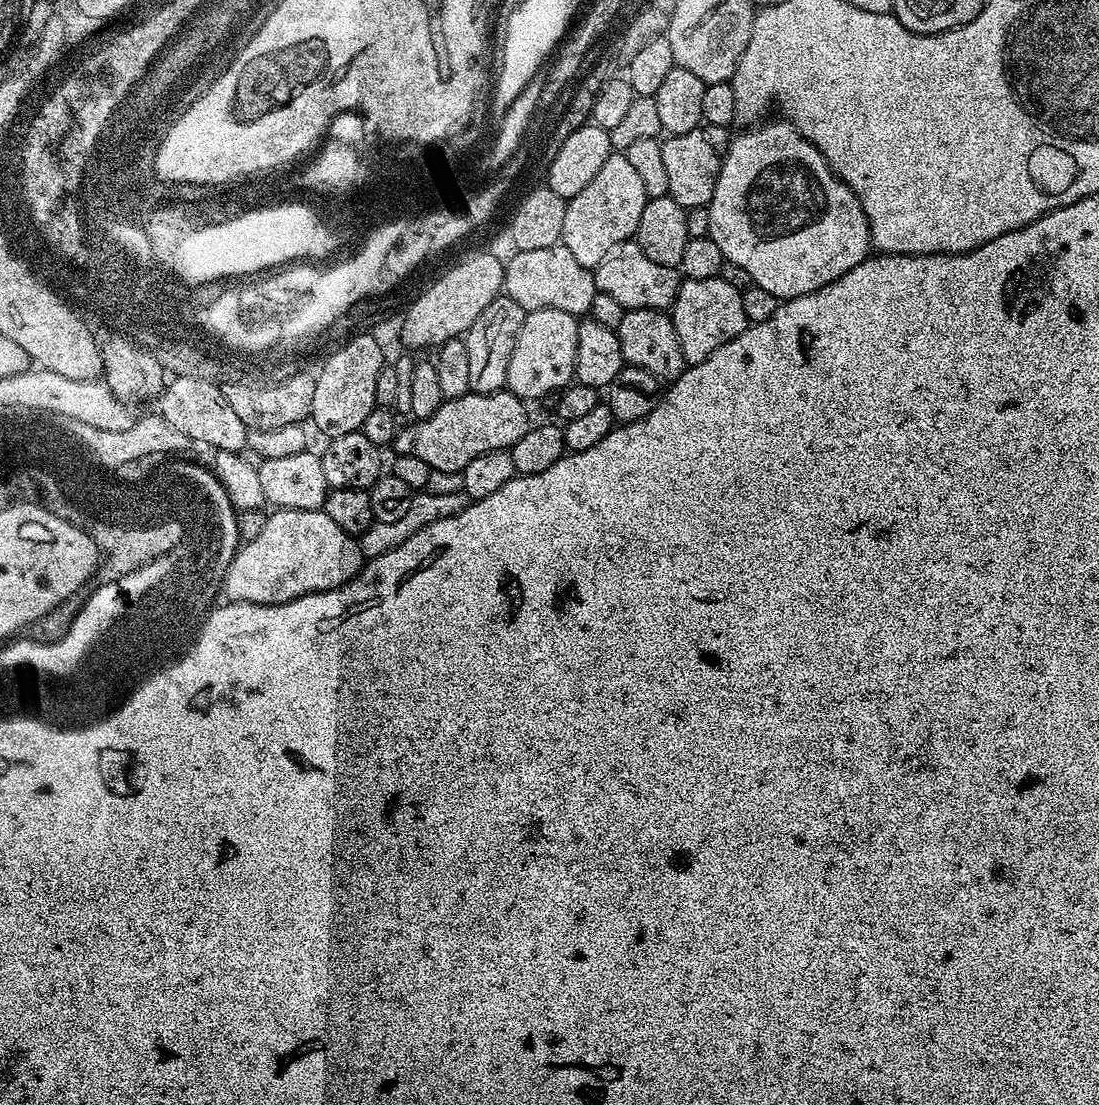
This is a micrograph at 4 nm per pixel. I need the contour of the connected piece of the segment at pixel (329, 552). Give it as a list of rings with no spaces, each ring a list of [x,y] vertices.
[[[282,508],[273,511],[265,518],[265,526],[259,531],[258,536],[252,541],[246,541],[239,545],[236,553],[233,554],[232,561],[229,568],[225,572],[222,592],[223,595],[228,596],[229,601],[238,604],[285,604],[294,598],[302,598],[306,594],[314,594],[315,592],[325,592],[326,590],[334,590],[342,587],[343,584],[348,584],[352,579],[360,573],[366,563],[365,556],[360,549],[359,539],[350,534],[346,534],[346,530],[342,530],[342,526],[337,526],[333,520],[330,519],[330,514],[326,514],[323,510],[315,508],[314,510],[290,510],[289,508]]]

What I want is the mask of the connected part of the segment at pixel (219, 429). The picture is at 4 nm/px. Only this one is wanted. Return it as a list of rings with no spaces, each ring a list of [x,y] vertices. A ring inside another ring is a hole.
[[[203,375],[177,376],[169,379],[158,397],[158,414],[185,440],[197,440],[216,452],[245,451],[249,428],[238,418],[234,406],[226,402],[226,396],[215,379],[203,380]]]

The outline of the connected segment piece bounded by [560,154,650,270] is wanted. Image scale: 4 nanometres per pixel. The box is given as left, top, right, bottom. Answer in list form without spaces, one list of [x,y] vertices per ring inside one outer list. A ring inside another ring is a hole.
[[[627,155],[608,156],[602,170],[594,174],[594,179],[578,194],[574,194],[572,200],[567,201],[560,243],[570,250],[570,254],[574,254],[578,262],[582,262],[582,266],[595,270],[609,250],[635,237],[638,218],[642,218],[642,210],[648,205],[649,199]]]

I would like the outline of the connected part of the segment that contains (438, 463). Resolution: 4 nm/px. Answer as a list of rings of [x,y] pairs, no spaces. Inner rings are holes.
[[[470,390],[465,396],[445,400],[438,406],[438,410],[434,410],[434,414],[430,414],[430,418],[416,420],[409,428],[401,427],[396,433],[394,448],[397,448],[395,451],[399,455],[422,458],[422,462],[426,462],[426,466],[430,466],[434,471],[463,472],[464,467],[478,454],[503,448],[512,449],[514,442],[518,442],[518,438],[522,438],[522,434],[526,434],[530,427],[528,408],[525,401],[507,390],[490,394],[478,394]]]

